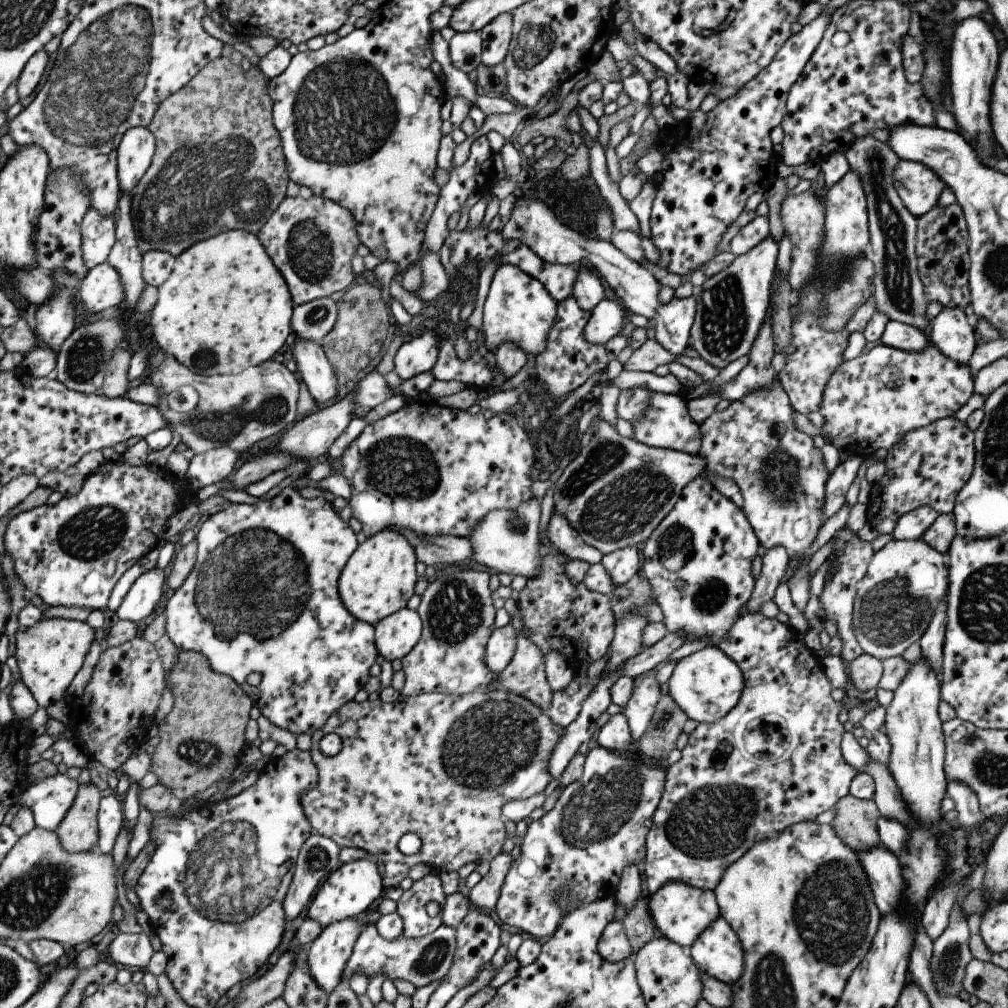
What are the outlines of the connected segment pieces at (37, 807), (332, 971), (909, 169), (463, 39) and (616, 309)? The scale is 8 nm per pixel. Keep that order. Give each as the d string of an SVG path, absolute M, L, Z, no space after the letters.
M56 773L30 784L20 796L19 804L32 811L38 827L56 831L72 808L78 787L76 779Z
M356 917L347 918L323 928L318 938L307 946L310 976L326 994L332 994L342 984L344 968L364 929Z
M916 161L896 162L892 180L900 200L917 219L938 204L946 188L934 170Z
M479 31L456 33L449 41L451 63L472 76L482 62L482 41Z
M602 299L593 309L584 328L584 338L592 346L606 346L624 328L626 309L620 302Z

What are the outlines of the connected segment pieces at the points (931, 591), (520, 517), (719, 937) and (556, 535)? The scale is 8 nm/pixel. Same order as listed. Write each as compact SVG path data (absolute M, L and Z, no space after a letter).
M890 540L874 553L866 576L858 583L853 608L853 630L864 653L886 660L899 657L928 630L936 606L947 596L947 557L918 540Z
M534 496L520 504L516 510L508 508L490 510L489 514L478 522L474 532L468 536L474 548L472 560L491 568L497 575L522 575L527 579L536 576L540 572L540 550L538 550L540 517L541 503Z
M718 916L688 949L696 968L732 985L744 972L744 949L730 924Z
M554 510L548 528L542 534L546 534L553 546L568 559L578 559L592 565L602 562L602 552L580 537L573 525L562 514L558 514L558 510Z

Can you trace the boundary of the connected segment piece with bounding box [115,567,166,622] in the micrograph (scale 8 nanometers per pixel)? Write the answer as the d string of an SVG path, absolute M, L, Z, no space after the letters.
M154 567L143 573L132 584L130 590L115 611L118 618L140 622L156 609L164 591L166 576L164 570Z

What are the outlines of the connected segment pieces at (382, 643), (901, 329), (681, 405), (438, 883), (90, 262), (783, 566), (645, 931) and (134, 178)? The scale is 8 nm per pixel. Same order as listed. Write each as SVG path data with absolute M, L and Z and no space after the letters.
M407 607L387 616L374 628L377 651L388 662L402 660L418 644L422 628L418 612Z
M888 321L881 342L906 352L922 352L931 345L927 335L918 327L900 321Z
M653 392L648 400L648 408L640 420L634 420L634 439L649 447L674 449L688 454L699 454L702 444L700 425L689 415L687 399L680 394Z
M434 870L424 878L413 881L397 902L397 913L403 920L403 936L406 938L422 938L432 934L442 924L442 912L429 916L426 905L436 902L440 908L444 906L447 895L444 894L440 870Z
M94 207L86 212L81 224L82 260L88 271L107 261L116 244L115 219L102 216Z
M774 546L763 556L761 574L755 580L748 604L748 612L758 612L766 601L776 600L779 583L789 566L789 556L786 548Z
M647 894L644 895L644 898L636 902L636 908L630 908L630 912L625 912L621 920L633 946L633 955L658 934L649 911Z
M144 126L130 128L117 148L117 178L121 192L133 194L155 153L155 136Z

